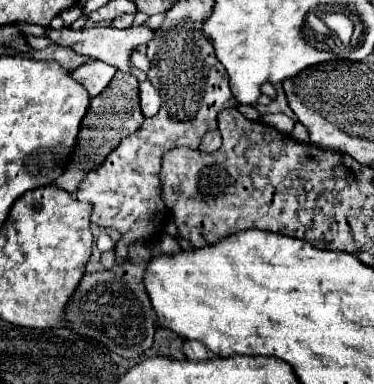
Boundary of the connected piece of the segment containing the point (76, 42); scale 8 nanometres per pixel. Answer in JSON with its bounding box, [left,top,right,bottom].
[46,27,154,72]

